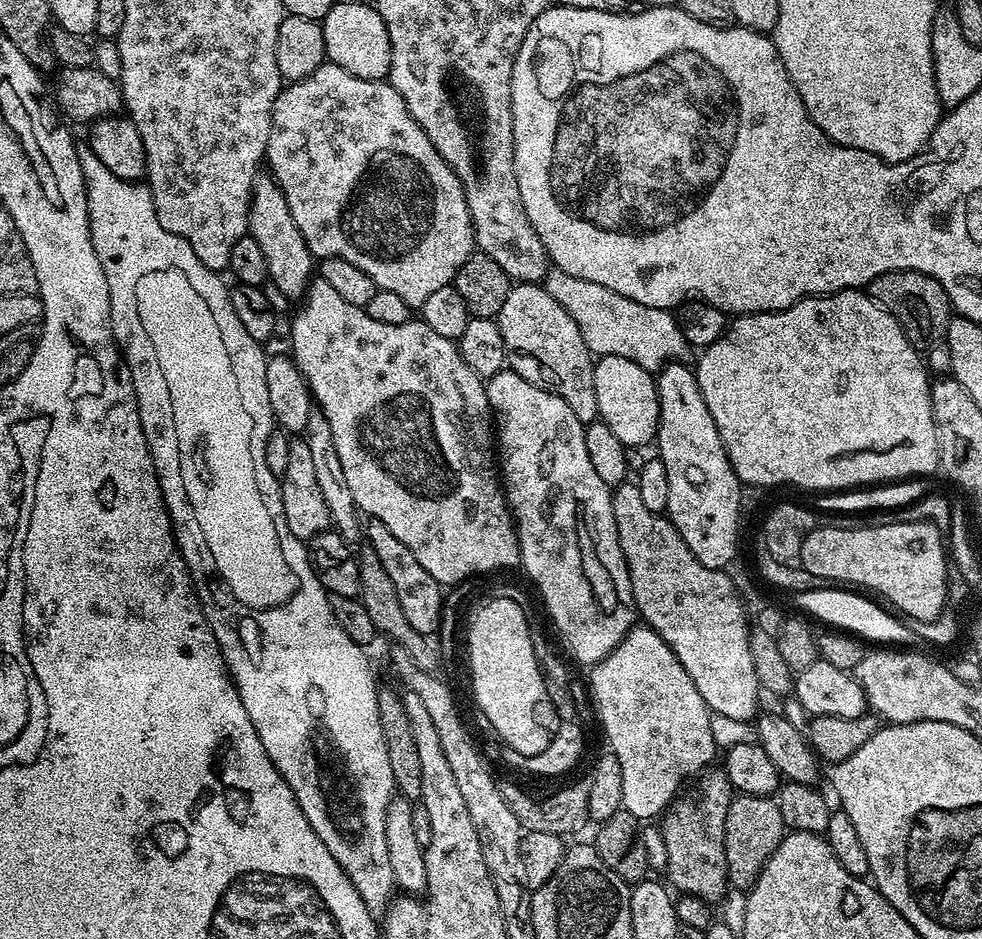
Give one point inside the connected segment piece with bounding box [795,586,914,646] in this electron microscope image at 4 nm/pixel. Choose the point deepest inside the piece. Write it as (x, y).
(841, 609)

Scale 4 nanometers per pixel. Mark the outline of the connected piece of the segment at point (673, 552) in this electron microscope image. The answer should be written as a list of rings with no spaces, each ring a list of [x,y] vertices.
[[[635,482],[615,485],[612,509],[618,542],[622,546],[630,574],[632,603],[639,619],[653,628],[664,639],[666,646],[670,646],[670,650],[674,650],[678,662],[682,662],[686,674],[690,674],[694,686],[698,686],[698,694],[702,694],[706,706],[715,715],[751,721],[757,715],[756,707],[760,704],[762,689],[758,674],[754,674],[754,661],[750,659],[750,620],[745,613],[744,603],[732,584],[731,575],[719,568],[702,566],[702,562],[690,554],[690,546],[682,542],[682,534],[678,534],[667,515],[646,510]]]

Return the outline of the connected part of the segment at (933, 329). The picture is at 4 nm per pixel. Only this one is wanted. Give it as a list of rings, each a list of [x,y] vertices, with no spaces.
[[[887,272],[871,280],[866,292],[875,304],[895,318],[908,341],[918,350],[927,350],[947,337],[954,309],[948,302],[946,290],[934,278],[921,272]]]

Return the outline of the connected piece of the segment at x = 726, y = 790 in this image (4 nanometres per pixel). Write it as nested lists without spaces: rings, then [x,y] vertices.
[[[723,771],[711,772],[699,777],[700,789],[696,796],[677,799],[663,813],[664,825],[660,828],[660,836],[664,839],[664,860],[668,863],[667,883],[685,896],[720,902],[730,888],[724,849],[724,823],[726,810],[734,799],[734,789]]]

